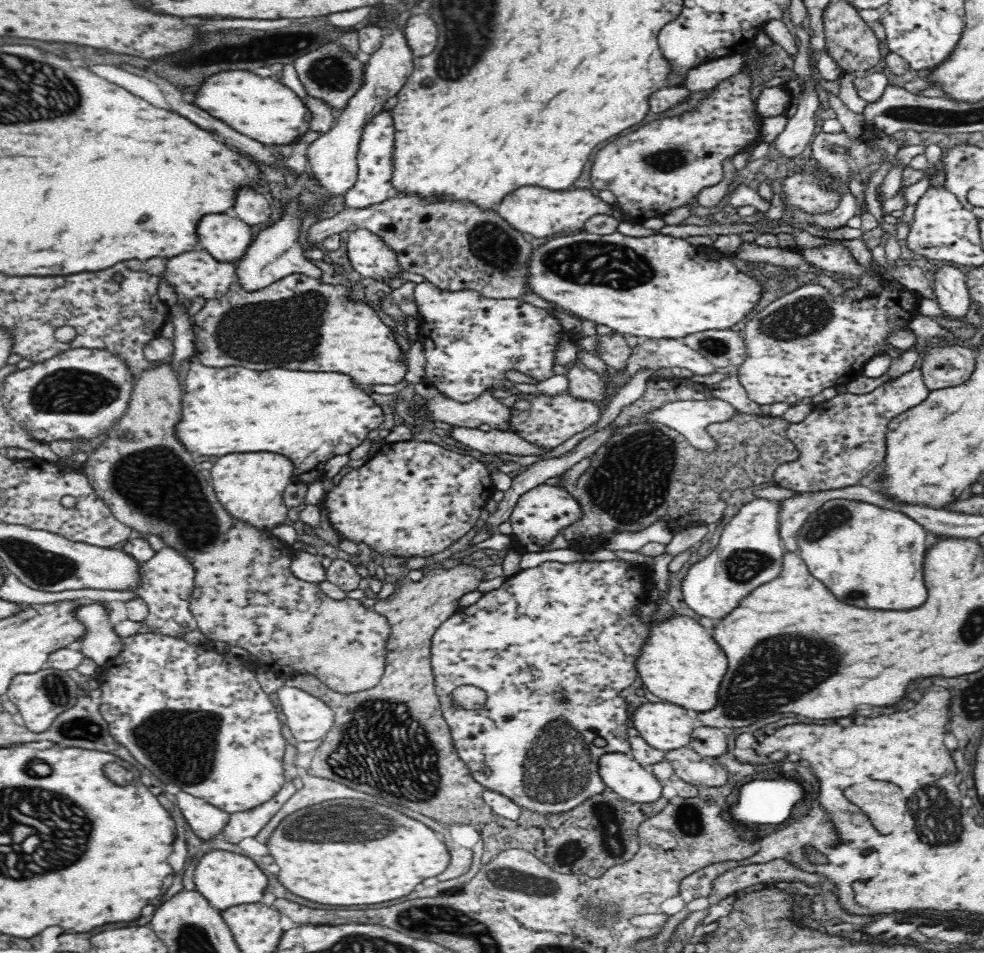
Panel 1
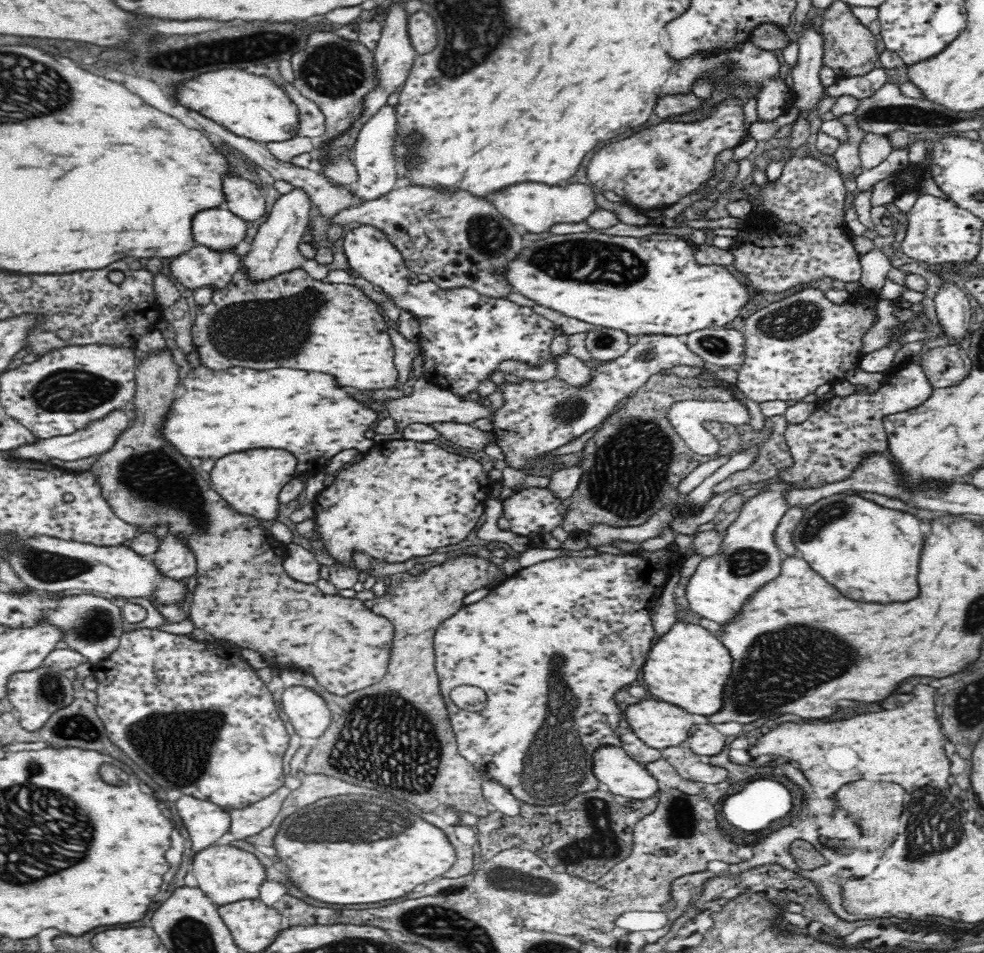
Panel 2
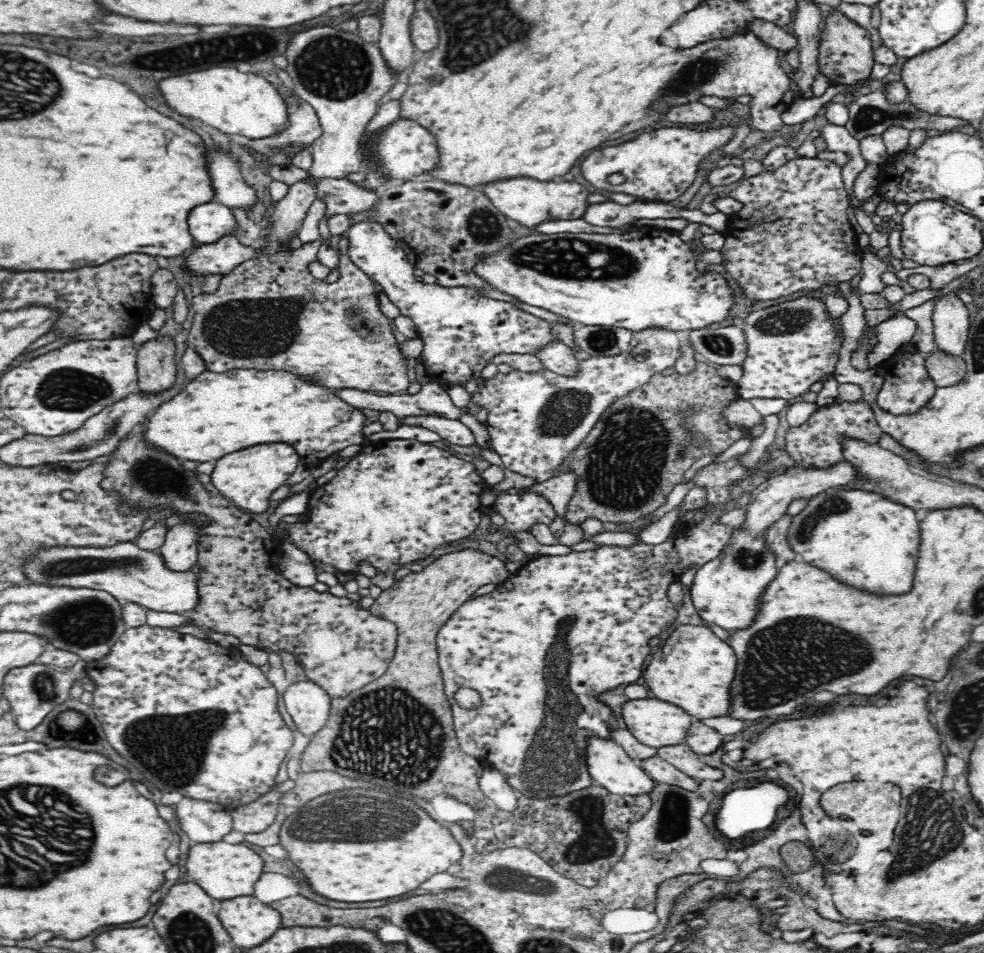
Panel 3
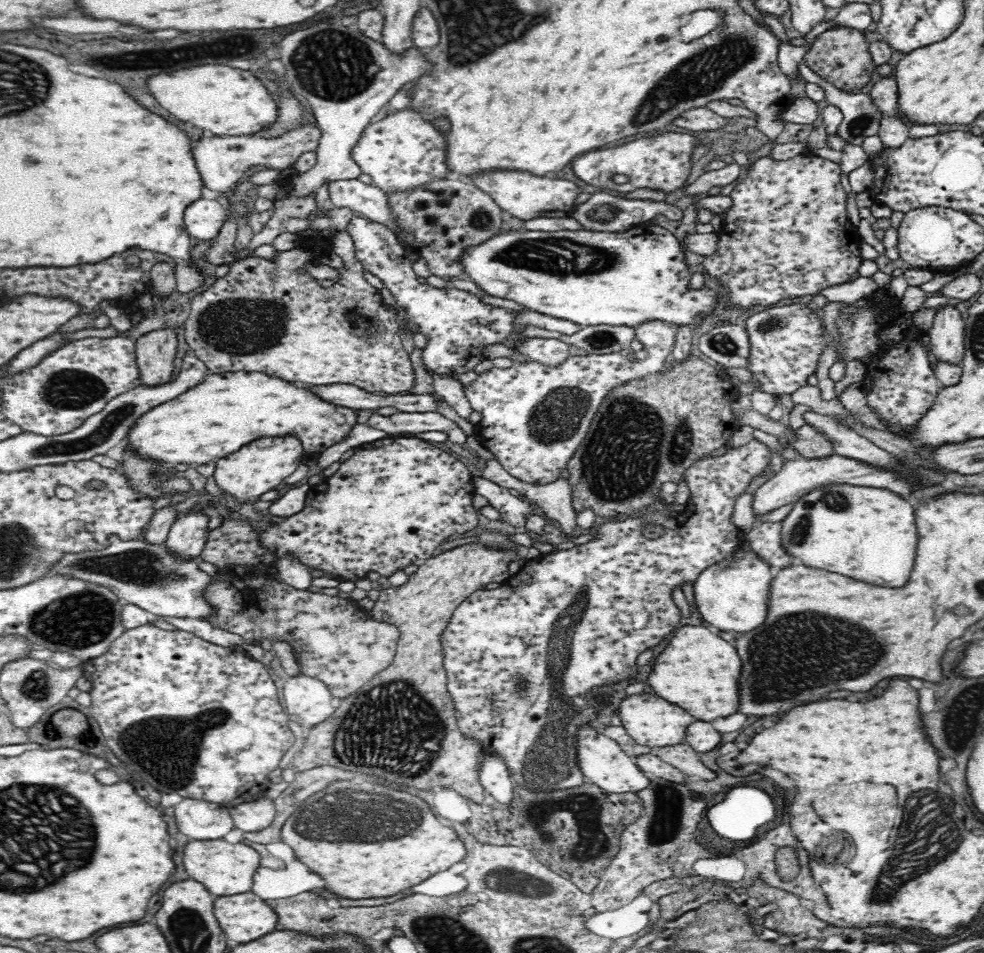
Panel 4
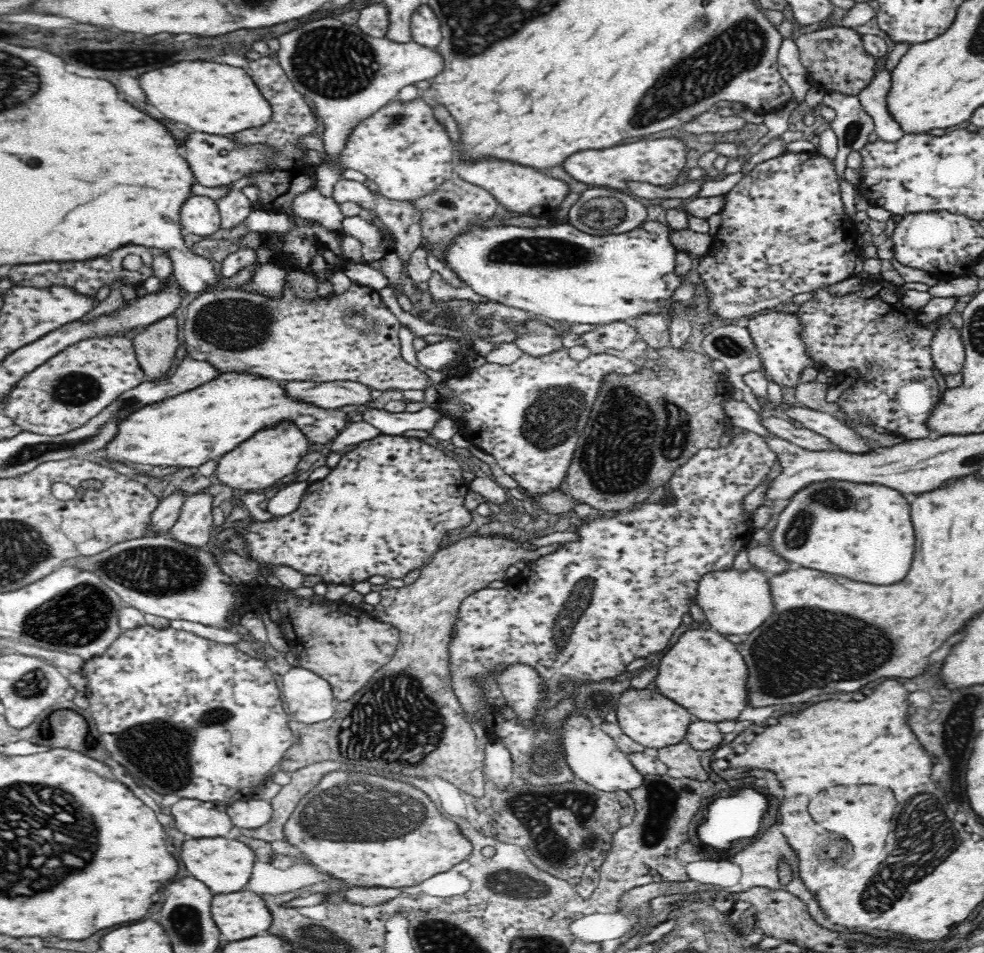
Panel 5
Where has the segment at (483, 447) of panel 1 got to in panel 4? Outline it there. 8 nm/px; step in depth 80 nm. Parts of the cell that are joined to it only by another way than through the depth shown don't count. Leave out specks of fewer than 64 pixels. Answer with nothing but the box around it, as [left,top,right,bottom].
[367,412,468,446]

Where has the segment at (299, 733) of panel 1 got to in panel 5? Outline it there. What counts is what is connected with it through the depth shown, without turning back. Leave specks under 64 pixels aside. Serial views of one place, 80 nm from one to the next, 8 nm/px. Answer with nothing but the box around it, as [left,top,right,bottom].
[282,666,335,724]

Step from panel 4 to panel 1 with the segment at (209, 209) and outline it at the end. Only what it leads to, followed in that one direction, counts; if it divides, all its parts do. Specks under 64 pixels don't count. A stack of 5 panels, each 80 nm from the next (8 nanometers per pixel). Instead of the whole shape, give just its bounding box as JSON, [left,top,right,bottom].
[196,212,252,263]

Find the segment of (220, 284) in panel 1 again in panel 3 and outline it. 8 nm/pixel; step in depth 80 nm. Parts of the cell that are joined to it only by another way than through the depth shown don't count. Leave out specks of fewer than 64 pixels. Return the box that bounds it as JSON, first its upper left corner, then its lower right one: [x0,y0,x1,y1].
[186,230,267,276]

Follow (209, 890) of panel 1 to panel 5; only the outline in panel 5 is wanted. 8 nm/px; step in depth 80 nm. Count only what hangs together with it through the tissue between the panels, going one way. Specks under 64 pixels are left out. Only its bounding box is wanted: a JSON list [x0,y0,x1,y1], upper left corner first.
[182,837,255,895]

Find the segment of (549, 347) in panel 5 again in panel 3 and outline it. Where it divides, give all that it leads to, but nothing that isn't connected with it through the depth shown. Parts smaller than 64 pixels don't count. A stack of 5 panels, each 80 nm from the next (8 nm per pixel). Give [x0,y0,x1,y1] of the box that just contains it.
[534,339,577,376]

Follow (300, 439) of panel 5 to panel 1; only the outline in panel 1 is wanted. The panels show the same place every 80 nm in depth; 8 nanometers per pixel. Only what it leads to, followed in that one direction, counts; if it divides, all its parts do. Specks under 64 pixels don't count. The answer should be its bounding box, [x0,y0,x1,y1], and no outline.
[210,452,295,531]

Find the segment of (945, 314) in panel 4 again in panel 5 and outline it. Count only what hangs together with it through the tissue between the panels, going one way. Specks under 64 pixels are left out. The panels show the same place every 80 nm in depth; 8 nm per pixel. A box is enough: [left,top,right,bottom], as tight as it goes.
[931,323,965,376]

